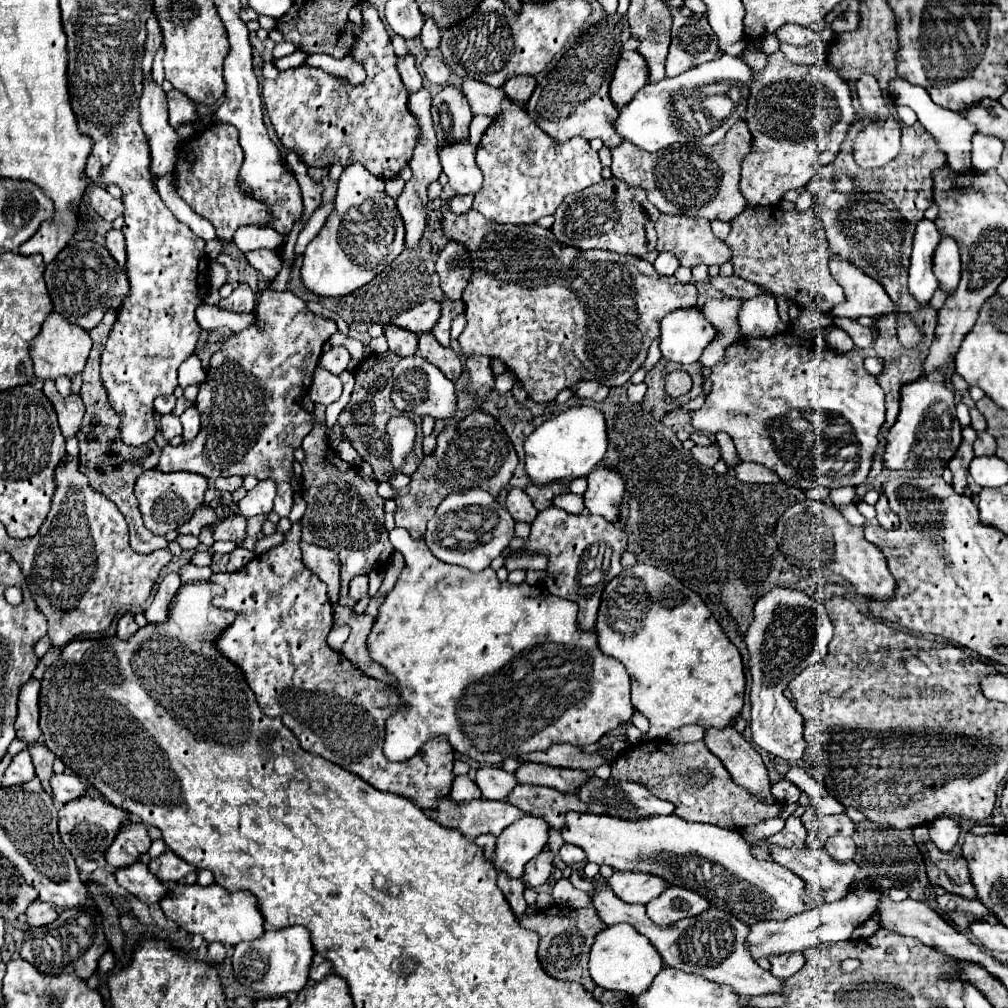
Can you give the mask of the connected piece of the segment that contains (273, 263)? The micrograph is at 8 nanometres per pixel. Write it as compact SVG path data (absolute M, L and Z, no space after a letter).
M251 250L251 252L245 252L245 258L257 272L265 276L265 280L273 280L281 270L281 256L277 252Z

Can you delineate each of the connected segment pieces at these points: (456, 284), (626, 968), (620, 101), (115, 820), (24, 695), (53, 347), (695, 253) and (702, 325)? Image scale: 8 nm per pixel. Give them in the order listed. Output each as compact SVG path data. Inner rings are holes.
M449 242L441 250L435 266L437 266L437 274L441 280L441 290L445 298L459 300L471 276L471 256L467 248L463 244Z
M615 924L605 928L601 934L597 934L591 948L589 972L595 984L605 990L621 990L631 998L641 996L651 986L651 980L661 972L661 968L663 960L659 952L655 952L653 944L649 944L649 940L635 932L635 928L629 924Z
M637 50L633 52L623 52L617 64L617 70L611 80L611 100L615 102L617 108L623 108L631 96L643 88L647 80L647 62L643 56L639 56Z
M83 796L69 804L65 804L59 810L59 834L63 842L71 848L71 854L75 858L89 858L97 860L107 852L107 848L113 844L119 830L131 820L129 812L115 808L113 804L107 804L103 798L91 798Z
M31 678L27 680L19 690L19 702L17 702L17 720L15 720L15 732L17 738L25 744L35 744L41 740L39 730L39 686L41 682Z
M53 312L45 320L45 324L41 328L41 334L29 344L29 354L31 354L31 360L33 360L35 376L41 378L41 380L55 380L59 376L71 378L71 376L83 372L89 350L91 350L91 344L93 344L91 336L83 328L77 328L75 324L69 324L59 314Z
M661 214L655 222L655 230L657 230L657 252L671 252L677 256L677 260L681 262L681 266L697 266L697 264L707 264L707 266L721 266L725 262L731 260L731 248L721 242L719 238L713 236L709 222L703 218L691 218L691 216L683 216L683 214Z
M679 308L661 320L663 358L693 364L715 338L715 328L699 308Z

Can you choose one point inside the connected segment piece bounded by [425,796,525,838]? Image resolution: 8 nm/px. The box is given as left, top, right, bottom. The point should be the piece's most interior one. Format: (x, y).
(478, 817)

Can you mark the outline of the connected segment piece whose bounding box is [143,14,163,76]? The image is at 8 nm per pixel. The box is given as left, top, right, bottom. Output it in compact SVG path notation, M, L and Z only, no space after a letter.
M155 14L149 16L147 20L147 40L145 40L145 56L143 56L143 76L151 74L151 64L157 48L163 42L163 34L159 28L159 20L155 20Z

